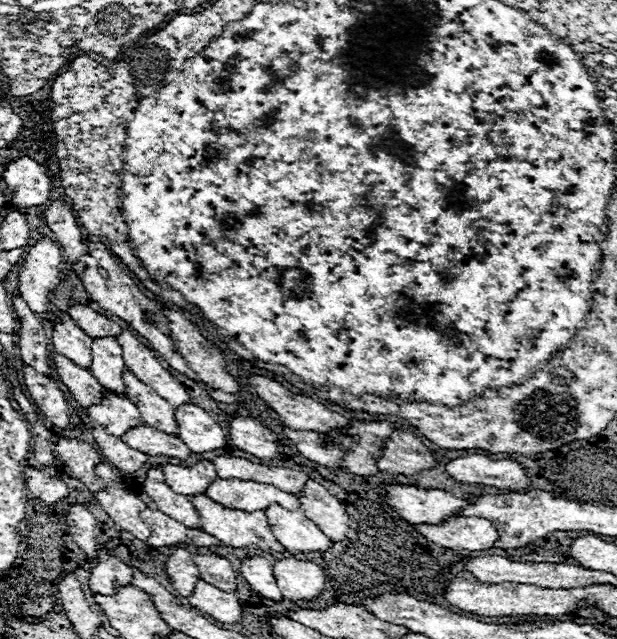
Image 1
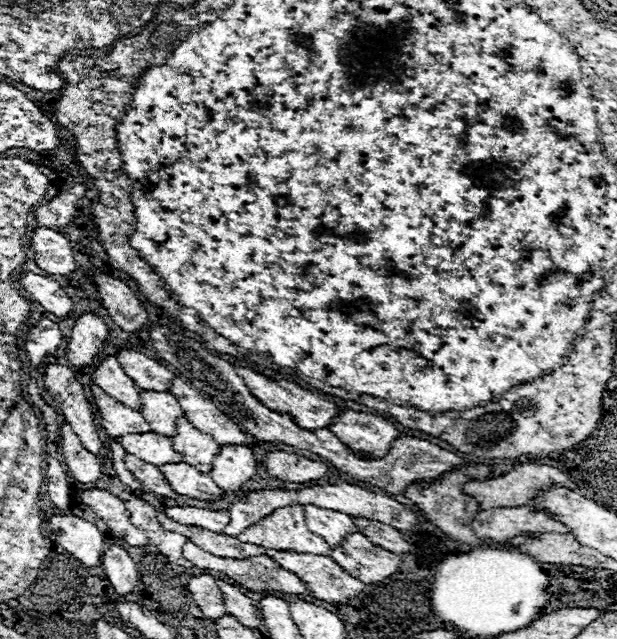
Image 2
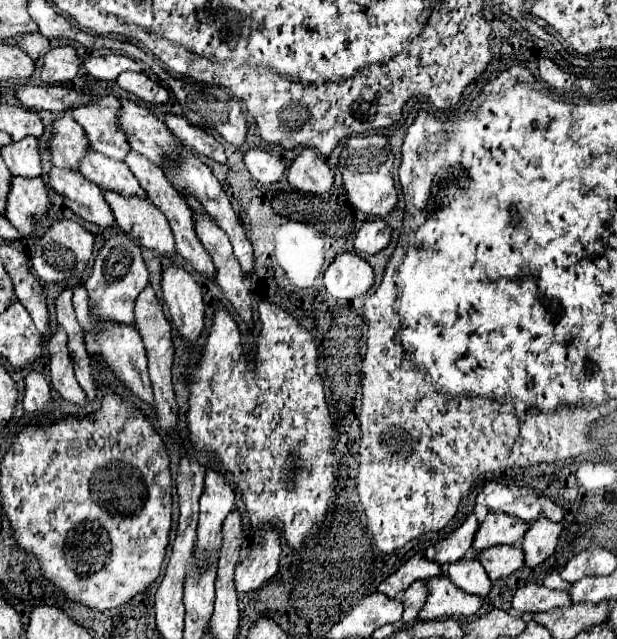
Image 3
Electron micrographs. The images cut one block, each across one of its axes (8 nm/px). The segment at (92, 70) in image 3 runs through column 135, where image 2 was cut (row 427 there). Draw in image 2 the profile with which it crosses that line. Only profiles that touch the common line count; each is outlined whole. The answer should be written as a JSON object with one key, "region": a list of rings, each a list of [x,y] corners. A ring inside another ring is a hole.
{"region":[[[66,422],[60,428],[60,438],[62,438],[62,454],[66,458],[66,464],[70,466],[74,480],[82,482],[82,484],[98,480],[102,476],[98,458],[82,446],[78,436]]]}

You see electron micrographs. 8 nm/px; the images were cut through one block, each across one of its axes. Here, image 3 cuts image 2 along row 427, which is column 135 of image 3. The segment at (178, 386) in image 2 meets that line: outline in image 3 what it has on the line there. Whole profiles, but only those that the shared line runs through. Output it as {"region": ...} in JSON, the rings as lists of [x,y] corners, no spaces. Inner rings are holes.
{"region":[[[102,190],[118,226],[140,240],[142,246],[156,254],[172,256],[174,240],[166,216],[146,198],[122,196],[114,190]]]}

